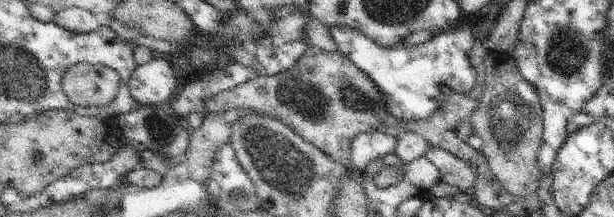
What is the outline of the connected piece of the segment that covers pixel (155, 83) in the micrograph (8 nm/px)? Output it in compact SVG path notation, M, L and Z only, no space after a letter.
M155 55L149 62L138 65L127 83L131 96L139 106L161 105L173 97L178 81L167 61Z

